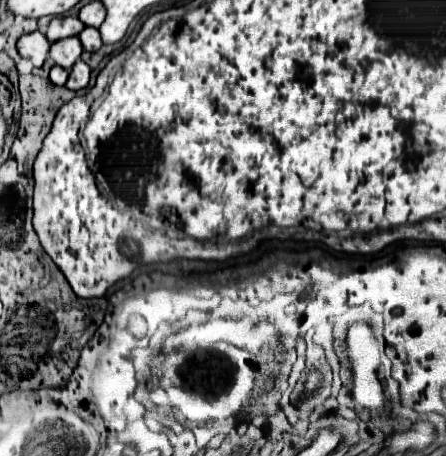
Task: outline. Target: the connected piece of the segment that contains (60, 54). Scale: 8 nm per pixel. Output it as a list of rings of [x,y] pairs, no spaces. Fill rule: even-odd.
[[[61,38],[59,42],[53,42],[49,48],[49,58],[55,60],[57,66],[69,70],[81,56],[83,46],[79,42],[79,38]]]

